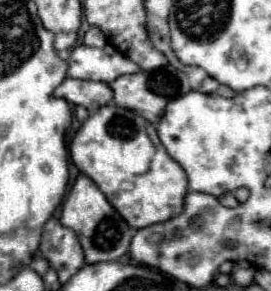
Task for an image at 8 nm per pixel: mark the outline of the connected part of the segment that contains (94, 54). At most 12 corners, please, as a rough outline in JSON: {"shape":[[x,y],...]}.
{"shape":[[76,46],[66,76],[110,82],[140,68],[122,54]]}

